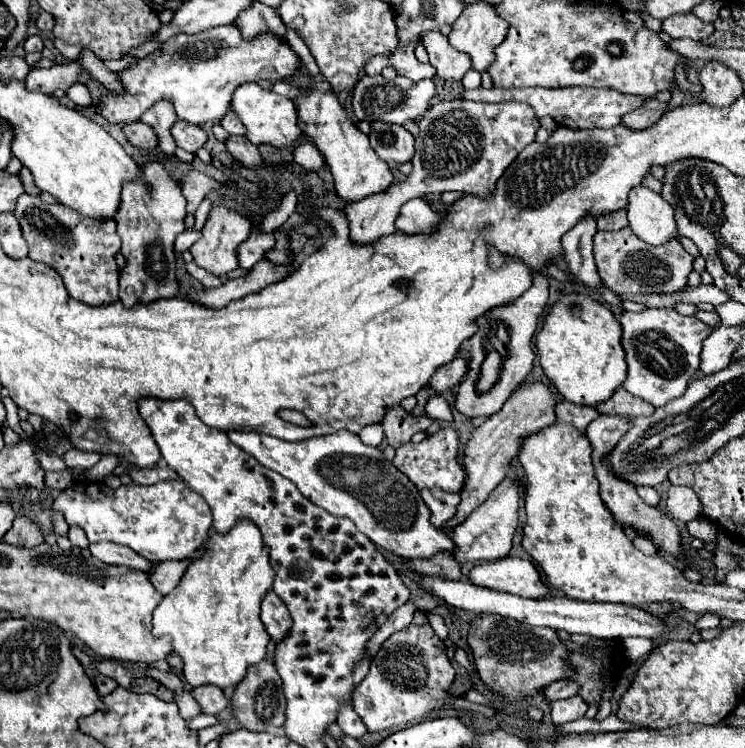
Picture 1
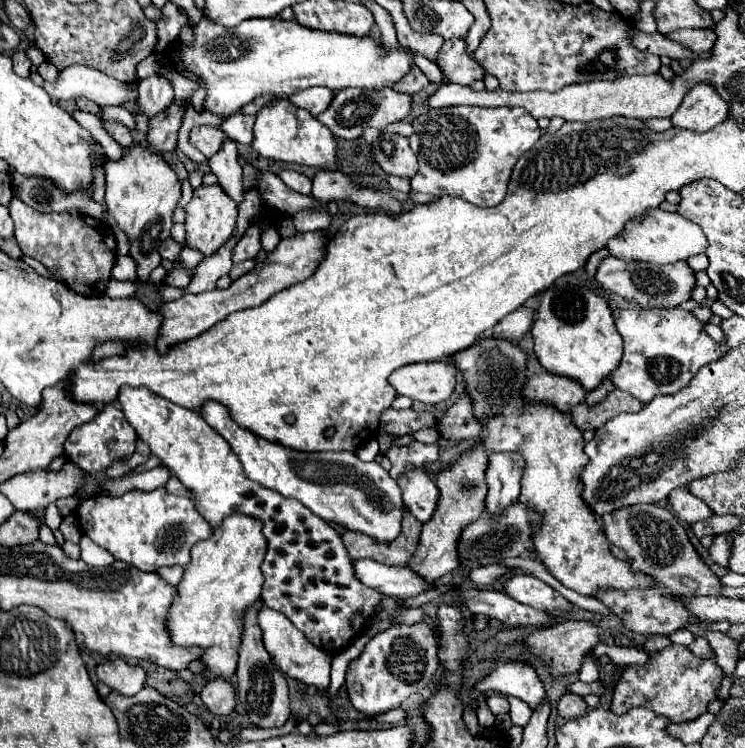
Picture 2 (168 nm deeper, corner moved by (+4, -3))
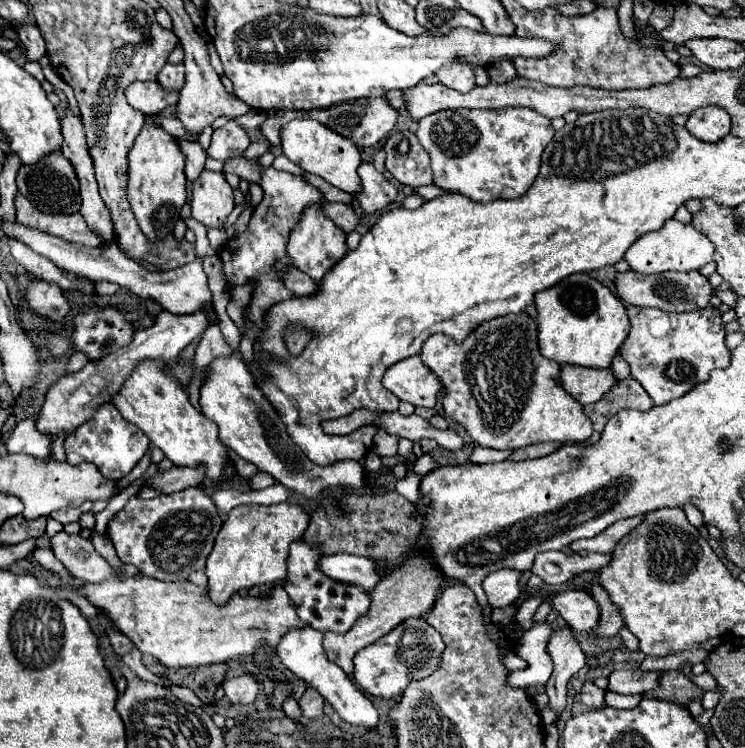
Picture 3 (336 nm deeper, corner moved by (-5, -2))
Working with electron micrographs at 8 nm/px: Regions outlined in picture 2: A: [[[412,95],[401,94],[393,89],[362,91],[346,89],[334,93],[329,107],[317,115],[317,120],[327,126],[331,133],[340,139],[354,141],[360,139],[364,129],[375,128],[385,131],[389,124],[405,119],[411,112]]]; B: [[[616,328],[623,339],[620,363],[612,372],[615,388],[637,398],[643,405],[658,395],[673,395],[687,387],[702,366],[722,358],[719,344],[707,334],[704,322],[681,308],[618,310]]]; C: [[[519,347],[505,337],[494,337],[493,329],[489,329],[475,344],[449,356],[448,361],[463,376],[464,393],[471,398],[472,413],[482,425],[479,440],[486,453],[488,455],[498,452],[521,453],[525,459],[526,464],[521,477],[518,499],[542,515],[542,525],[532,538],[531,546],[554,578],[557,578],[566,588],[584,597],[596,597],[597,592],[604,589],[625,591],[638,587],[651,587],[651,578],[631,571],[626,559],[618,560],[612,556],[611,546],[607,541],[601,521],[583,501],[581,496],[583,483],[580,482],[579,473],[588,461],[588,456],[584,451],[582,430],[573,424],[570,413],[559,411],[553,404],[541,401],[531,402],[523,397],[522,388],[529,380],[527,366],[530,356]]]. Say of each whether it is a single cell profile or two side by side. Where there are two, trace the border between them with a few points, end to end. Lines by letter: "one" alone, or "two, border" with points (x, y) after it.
A: one
B: one
C: one

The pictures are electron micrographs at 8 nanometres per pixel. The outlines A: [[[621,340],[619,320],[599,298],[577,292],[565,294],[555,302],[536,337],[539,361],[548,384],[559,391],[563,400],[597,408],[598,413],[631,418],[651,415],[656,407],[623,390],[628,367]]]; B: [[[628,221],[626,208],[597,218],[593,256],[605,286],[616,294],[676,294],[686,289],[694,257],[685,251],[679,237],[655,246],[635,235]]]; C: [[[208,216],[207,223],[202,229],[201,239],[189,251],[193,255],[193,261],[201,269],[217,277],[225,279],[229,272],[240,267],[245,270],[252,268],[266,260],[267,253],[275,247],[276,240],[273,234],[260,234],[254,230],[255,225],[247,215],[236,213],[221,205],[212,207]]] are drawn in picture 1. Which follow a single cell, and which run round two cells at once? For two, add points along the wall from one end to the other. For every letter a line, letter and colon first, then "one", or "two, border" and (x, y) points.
A: two, border (622, 386), (609, 397), (596, 407)
B: two, border (628, 225), (617, 230), (598, 230)
C: two, border (254, 230), (237, 248), (239, 267)

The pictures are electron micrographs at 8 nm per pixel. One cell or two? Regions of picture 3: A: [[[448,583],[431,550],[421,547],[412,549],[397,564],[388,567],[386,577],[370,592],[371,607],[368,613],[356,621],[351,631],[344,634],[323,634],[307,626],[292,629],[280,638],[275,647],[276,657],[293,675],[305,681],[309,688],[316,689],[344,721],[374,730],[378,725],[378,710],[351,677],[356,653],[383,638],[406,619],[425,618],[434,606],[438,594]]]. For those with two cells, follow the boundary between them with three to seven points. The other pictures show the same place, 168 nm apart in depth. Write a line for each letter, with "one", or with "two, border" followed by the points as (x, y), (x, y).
A: two, border (323, 634), (322, 645), (325, 654), (350, 676)

